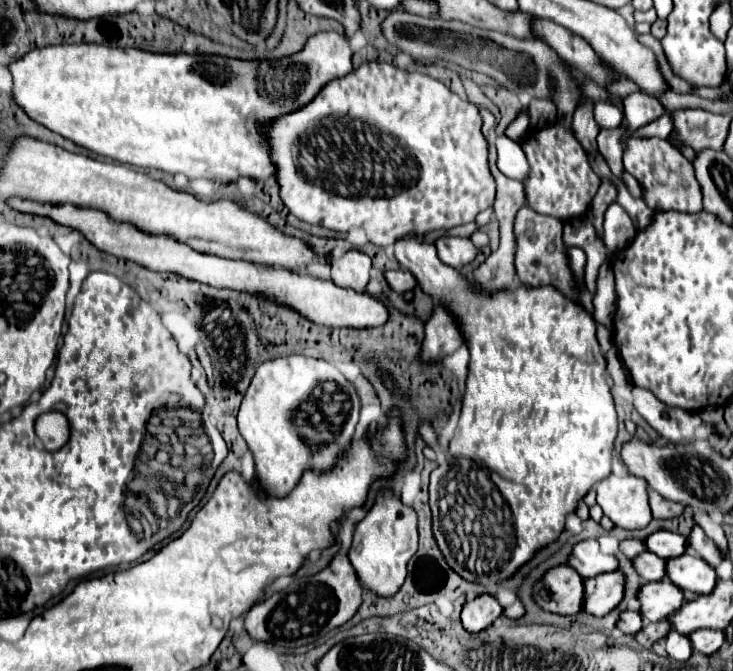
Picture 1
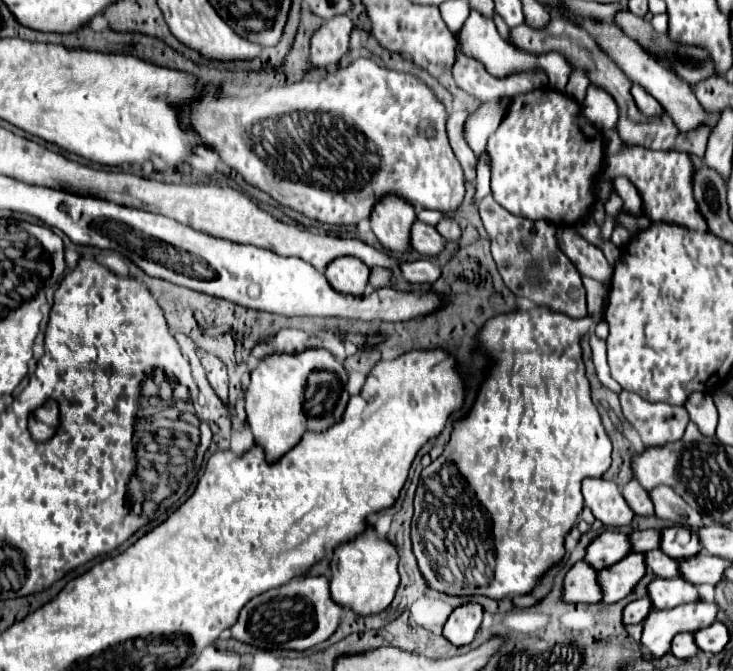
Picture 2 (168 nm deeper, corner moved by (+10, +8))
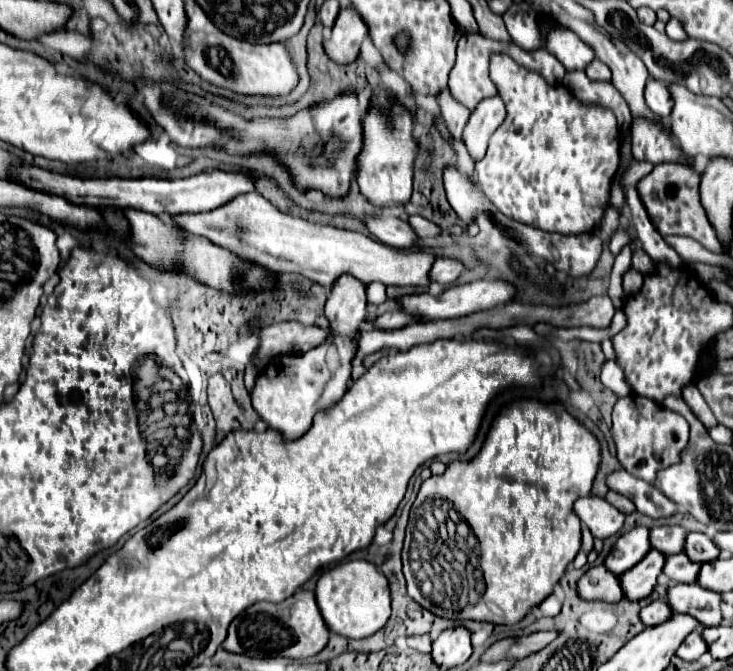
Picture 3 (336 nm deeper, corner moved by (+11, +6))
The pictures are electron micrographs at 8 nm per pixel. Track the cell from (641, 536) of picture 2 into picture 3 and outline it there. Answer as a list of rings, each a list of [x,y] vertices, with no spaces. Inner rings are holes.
[[[679,525],[673,527],[653,527],[651,529],[651,547],[659,549],[665,555],[673,555],[683,551],[685,545],[685,529]]]

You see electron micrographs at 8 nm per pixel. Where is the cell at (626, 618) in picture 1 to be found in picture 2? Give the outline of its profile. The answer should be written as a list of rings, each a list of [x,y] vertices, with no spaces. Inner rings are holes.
[[[644,597],[644,599],[638,599],[638,601],[632,601],[630,605],[626,605],[624,609],[624,623],[626,625],[634,625],[634,623],[642,623],[648,613],[650,613],[650,599]]]

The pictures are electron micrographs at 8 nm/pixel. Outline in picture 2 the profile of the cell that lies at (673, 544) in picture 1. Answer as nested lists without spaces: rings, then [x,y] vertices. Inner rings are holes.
[[[670,527],[662,531],[662,551],[674,559],[690,559],[692,555],[698,555],[704,547],[698,539],[698,533],[686,529],[686,527]]]

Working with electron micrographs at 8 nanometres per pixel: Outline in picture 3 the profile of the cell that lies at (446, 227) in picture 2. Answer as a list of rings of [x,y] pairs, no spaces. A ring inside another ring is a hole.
[[[421,215],[419,217],[411,217],[409,223],[415,227],[415,233],[419,237],[437,237],[437,235],[441,235],[441,227],[435,225],[433,221],[421,217]]]

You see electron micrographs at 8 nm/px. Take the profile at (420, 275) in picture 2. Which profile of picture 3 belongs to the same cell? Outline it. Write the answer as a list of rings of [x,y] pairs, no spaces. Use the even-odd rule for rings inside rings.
[[[437,257],[435,263],[431,265],[429,279],[437,281],[437,283],[451,283],[461,275],[461,271],[463,271],[463,265],[459,261]]]

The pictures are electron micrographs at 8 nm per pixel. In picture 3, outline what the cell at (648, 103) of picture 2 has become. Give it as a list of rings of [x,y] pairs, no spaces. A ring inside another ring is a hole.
[[[649,81],[645,87],[645,103],[647,107],[659,115],[661,119],[669,117],[671,109],[673,109],[673,99],[669,97],[667,91],[667,83],[659,83],[659,81]]]

